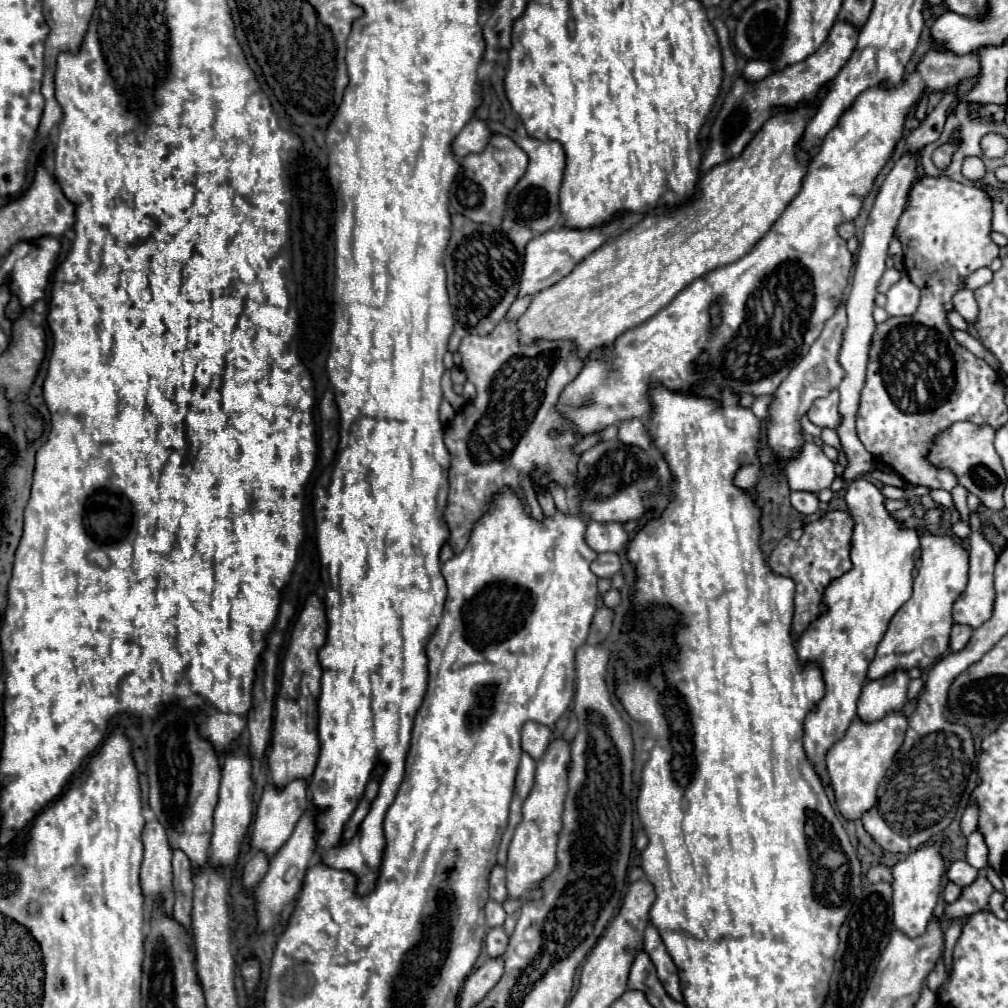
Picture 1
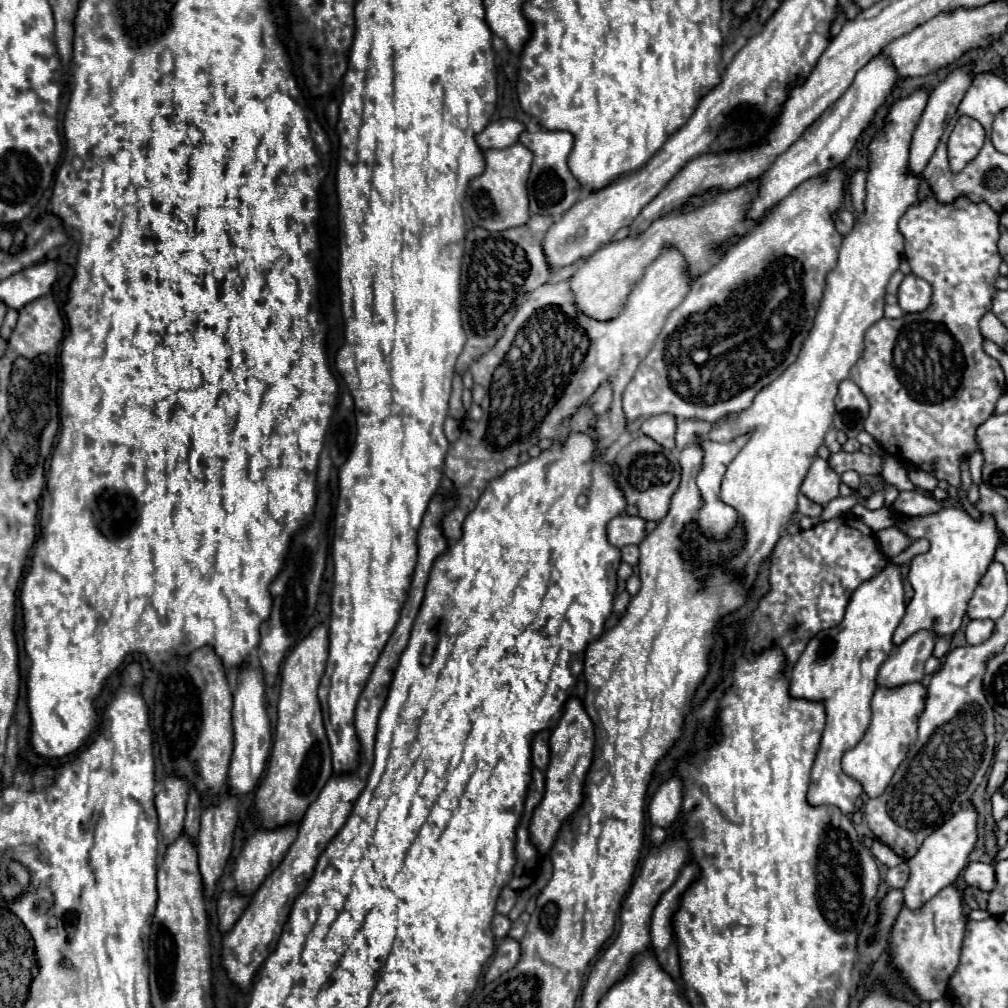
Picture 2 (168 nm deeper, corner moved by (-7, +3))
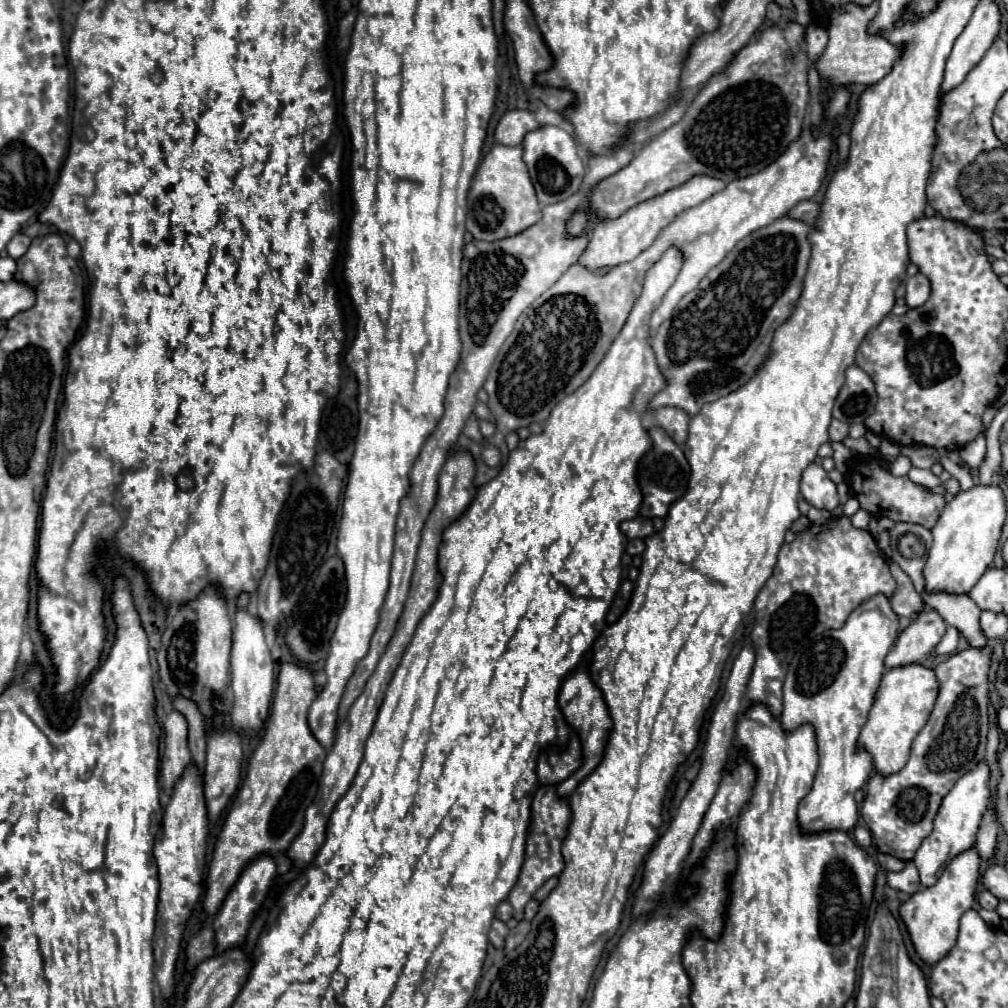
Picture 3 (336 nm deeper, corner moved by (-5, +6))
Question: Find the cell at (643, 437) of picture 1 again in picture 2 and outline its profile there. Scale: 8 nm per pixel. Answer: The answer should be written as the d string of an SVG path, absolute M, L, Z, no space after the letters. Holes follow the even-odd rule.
M661 414L661 416L651 416L651 418L643 420L641 432L645 436L651 436L651 440L655 440L657 444L663 444L663 448L673 450L675 448L675 442L673 442L675 426L677 426L675 416Z

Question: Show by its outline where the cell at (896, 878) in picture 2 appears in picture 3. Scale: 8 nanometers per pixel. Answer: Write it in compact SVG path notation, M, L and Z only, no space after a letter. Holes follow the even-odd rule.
M909 861L907 867L903 871L899 871L899 873L887 873L887 883L889 883L889 887L893 887L897 891L911 893L911 895L923 889L917 867L913 865L913 861Z

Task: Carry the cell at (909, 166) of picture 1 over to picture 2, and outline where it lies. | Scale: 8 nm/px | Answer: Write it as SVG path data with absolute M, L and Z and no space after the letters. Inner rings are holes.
M967 66L967 68L959 68L959 70L951 72L951 74L933 90L933 94L931 94L931 98L929 98L929 102L927 102L923 114L921 114L921 120L919 120L915 132L913 132L913 140L911 140L911 148L909 148L909 162L907 162L907 172L909 172L909 174L921 176L921 172L923 172L925 166L927 166L927 162L931 160L931 156L933 156L937 144L939 144L939 136L943 134L947 122L955 116L957 106L959 106L959 102L961 102L961 98L963 98L963 94L965 94L965 90L967 90L969 84L971 84L969 70L971 70L971 68Z

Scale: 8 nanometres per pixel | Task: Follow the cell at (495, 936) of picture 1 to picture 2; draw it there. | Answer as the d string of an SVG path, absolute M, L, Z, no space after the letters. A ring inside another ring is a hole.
M523 912L513 924L511 924L511 930L509 930L509 938L513 938L513 940L521 940L523 938L523 934L525 934L525 928L527 928L527 922L529 922L529 914L527 912Z

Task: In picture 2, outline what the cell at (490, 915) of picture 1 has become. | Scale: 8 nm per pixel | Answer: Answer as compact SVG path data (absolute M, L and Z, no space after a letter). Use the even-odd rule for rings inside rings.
M495 914L495 918L493 918L493 934L495 934L495 938L505 938L509 928L511 928L511 920L507 916L503 916L503 914Z

